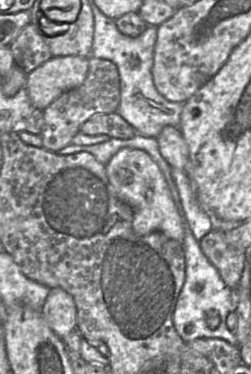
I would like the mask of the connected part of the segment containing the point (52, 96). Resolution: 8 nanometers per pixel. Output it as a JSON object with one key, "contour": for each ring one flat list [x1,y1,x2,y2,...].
{"contour":[[52,57,29,73,26,89,34,109,44,111,60,95,80,86,88,67,86,57]]}

